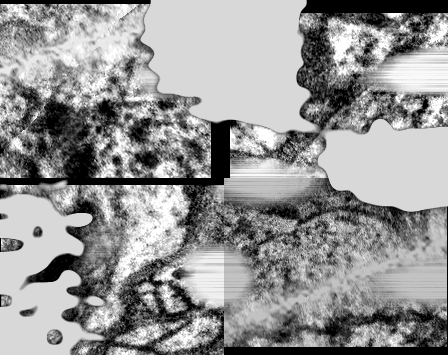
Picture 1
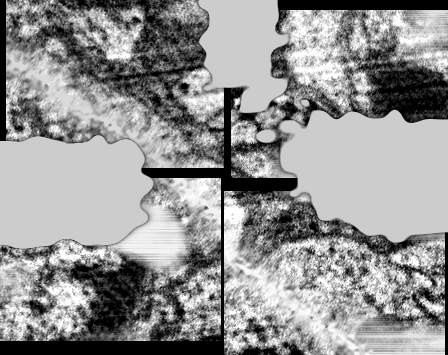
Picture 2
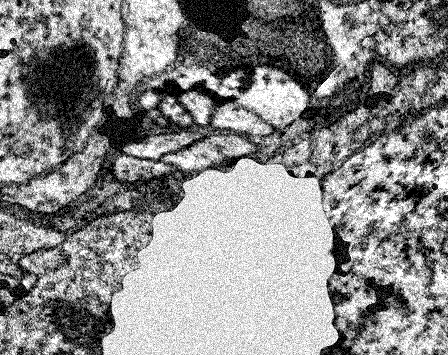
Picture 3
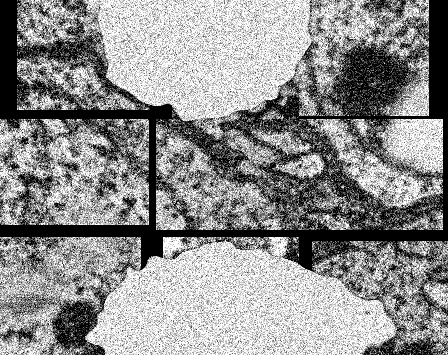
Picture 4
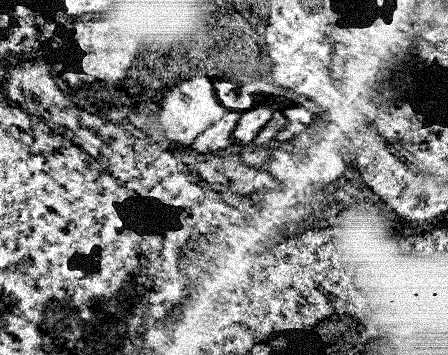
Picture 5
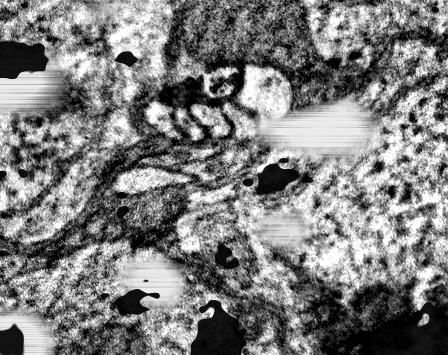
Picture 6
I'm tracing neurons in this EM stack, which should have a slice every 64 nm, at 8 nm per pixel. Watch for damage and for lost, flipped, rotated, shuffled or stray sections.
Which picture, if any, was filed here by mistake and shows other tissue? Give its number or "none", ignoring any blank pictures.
none

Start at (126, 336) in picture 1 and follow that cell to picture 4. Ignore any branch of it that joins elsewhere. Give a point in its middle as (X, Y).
(286, 141)

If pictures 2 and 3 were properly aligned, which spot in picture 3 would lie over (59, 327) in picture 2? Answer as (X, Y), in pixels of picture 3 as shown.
(375, 350)

